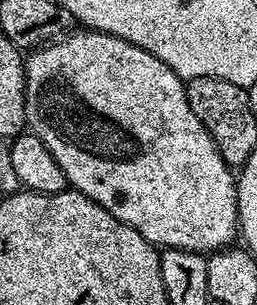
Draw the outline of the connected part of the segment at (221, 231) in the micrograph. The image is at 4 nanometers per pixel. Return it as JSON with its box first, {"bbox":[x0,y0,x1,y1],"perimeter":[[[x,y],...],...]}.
{"bbox":[24,28,238,254],"perimeter":[[[77,28],[67,35],[47,44],[41,45],[39,49],[29,52],[24,62],[24,102],[26,103],[27,128],[35,133],[42,143],[54,155],[58,167],[66,171],[66,179],[69,186],[77,189],[82,195],[94,199],[114,219],[134,227],[138,235],[142,235],[150,244],[165,249],[185,249],[191,253],[211,254],[217,249],[222,249],[233,244],[232,240],[238,237],[238,222],[236,219],[236,177],[233,170],[222,159],[212,136],[190,111],[190,103],[186,99],[184,90],[185,82],[162,59],[150,55],[142,47],[134,47],[134,43],[126,43],[126,39],[118,39],[109,33],[99,33],[96,29]]]}

